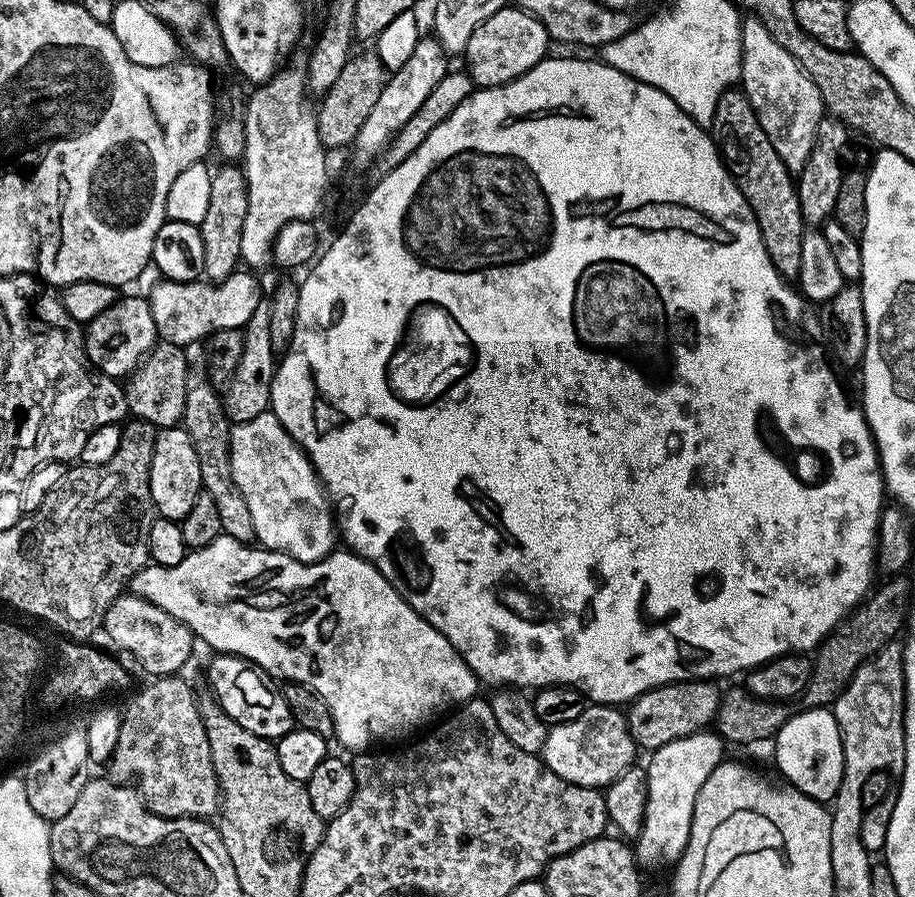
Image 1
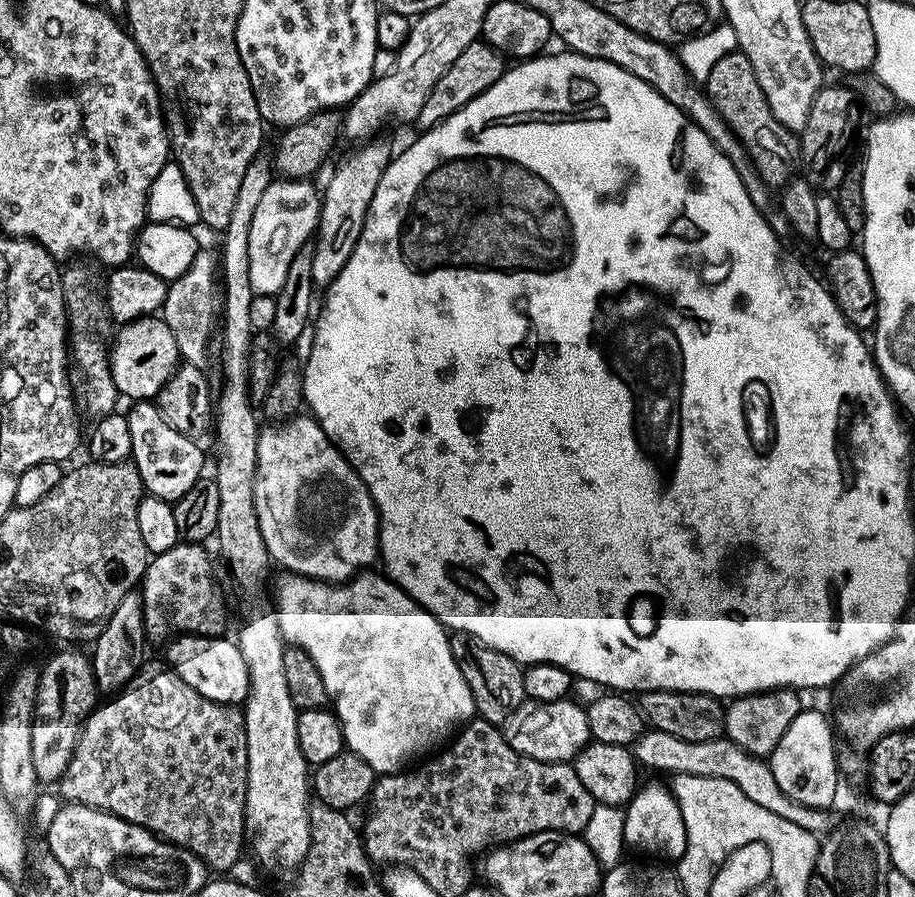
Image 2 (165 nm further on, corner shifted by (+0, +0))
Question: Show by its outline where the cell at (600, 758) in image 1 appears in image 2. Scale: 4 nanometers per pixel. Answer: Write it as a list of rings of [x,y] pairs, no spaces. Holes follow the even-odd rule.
[[[569,698],[558,702],[534,702],[525,699],[519,714],[513,714],[504,721],[502,731],[506,742],[518,754],[529,756],[542,762],[558,764],[575,761],[576,756],[590,742],[590,726],[583,707],[576,705],[575,699]]]

